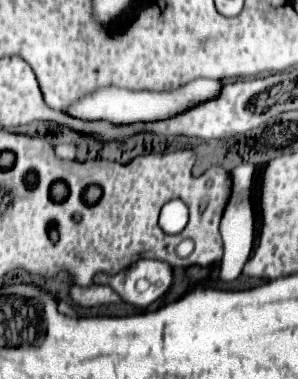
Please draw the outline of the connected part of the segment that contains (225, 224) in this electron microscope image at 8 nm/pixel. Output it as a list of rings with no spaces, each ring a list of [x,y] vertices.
[[[240,164],[232,170],[232,196],[226,206],[226,212],[220,222],[220,234],[224,242],[224,256],[220,260],[218,268],[218,278],[222,282],[232,282],[240,276],[246,260],[250,258],[252,244],[254,244],[254,208],[252,208],[252,186],[254,186],[254,174],[256,166],[254,164]]]

